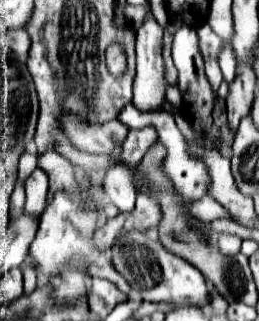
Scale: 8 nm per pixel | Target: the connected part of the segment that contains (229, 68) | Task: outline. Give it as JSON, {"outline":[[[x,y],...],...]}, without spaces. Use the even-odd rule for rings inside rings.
{"outline":[[[224,49],[224,51],[222,51],[220,69],[222,69],[224,81],[226,81],[228,85],[234,83],[234,79],[236,79],[236,61],[234,61],[234,53],[230,53],[230,49]]]}

